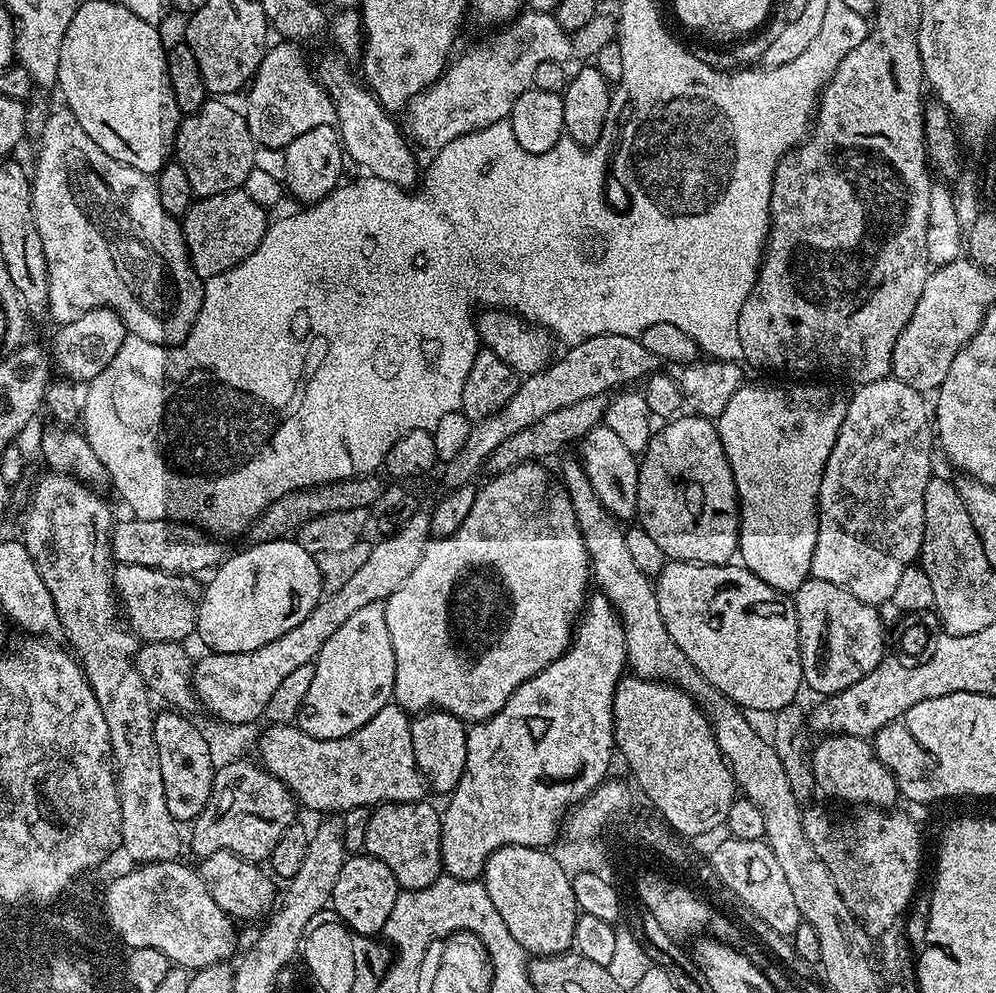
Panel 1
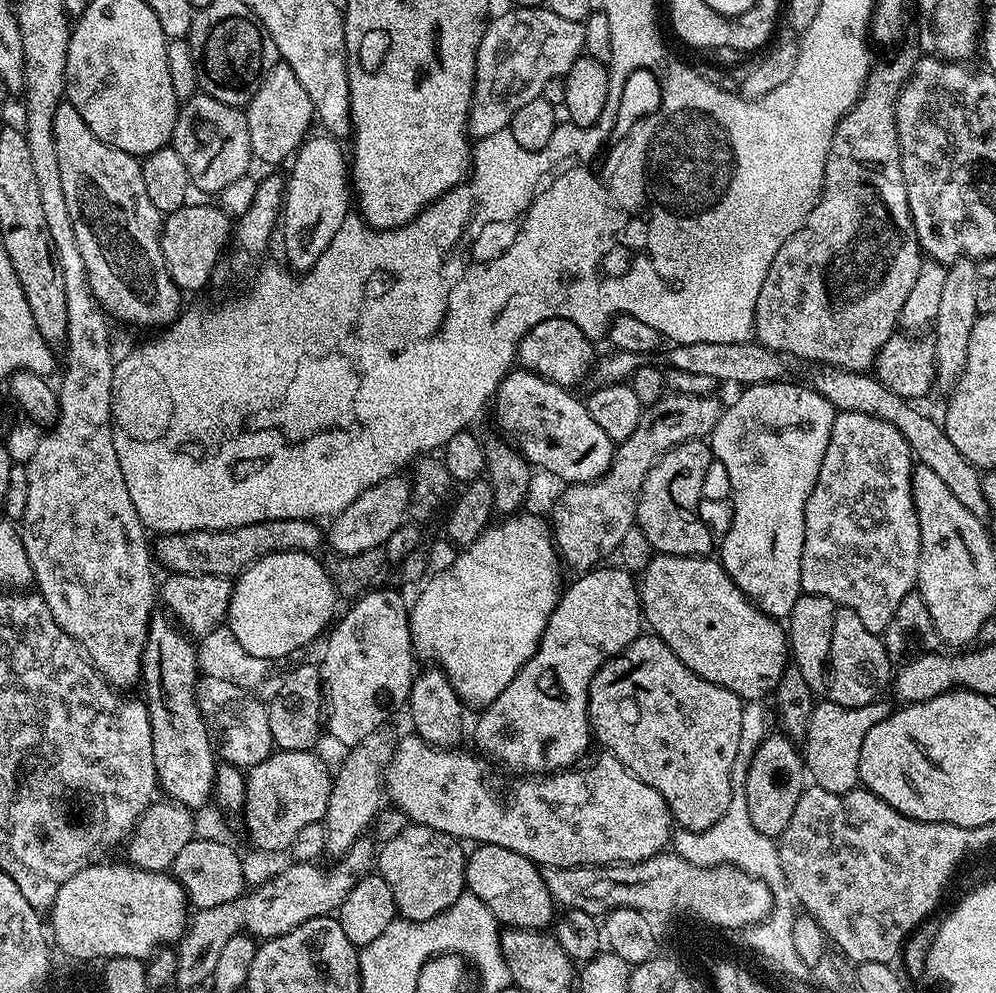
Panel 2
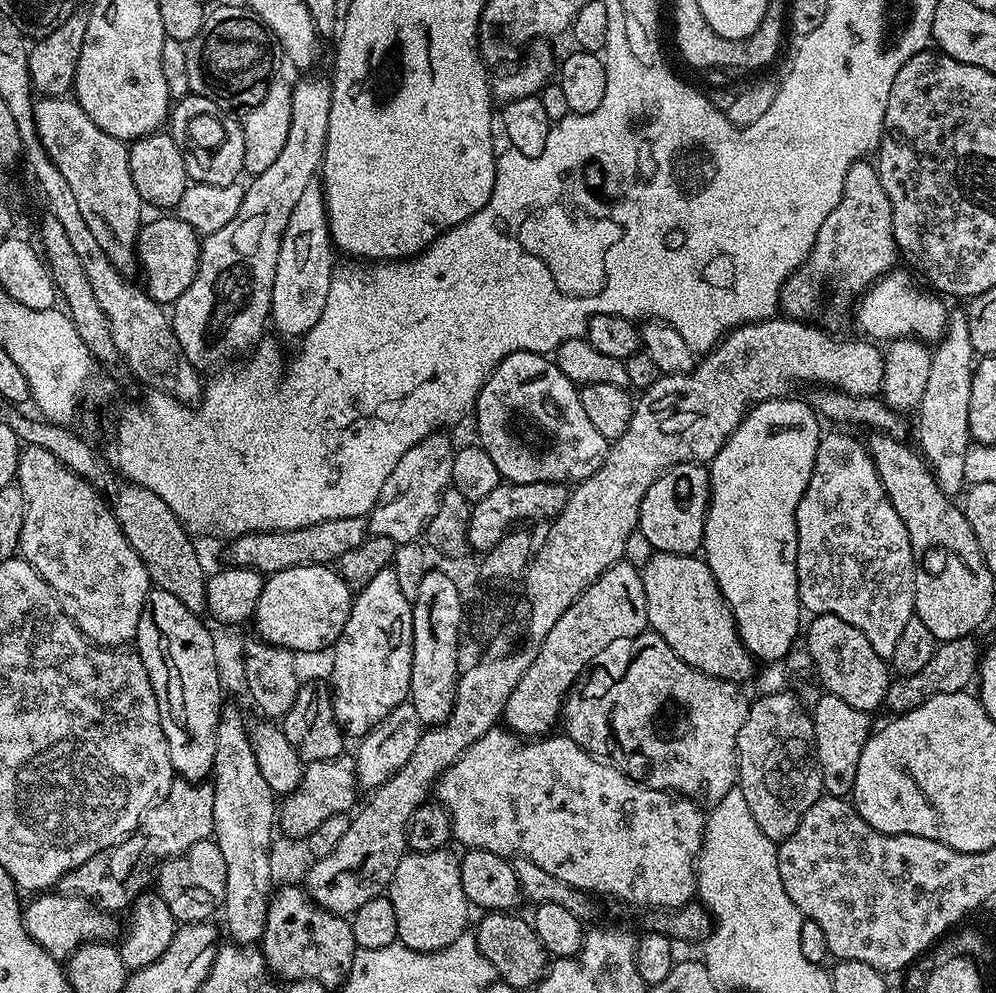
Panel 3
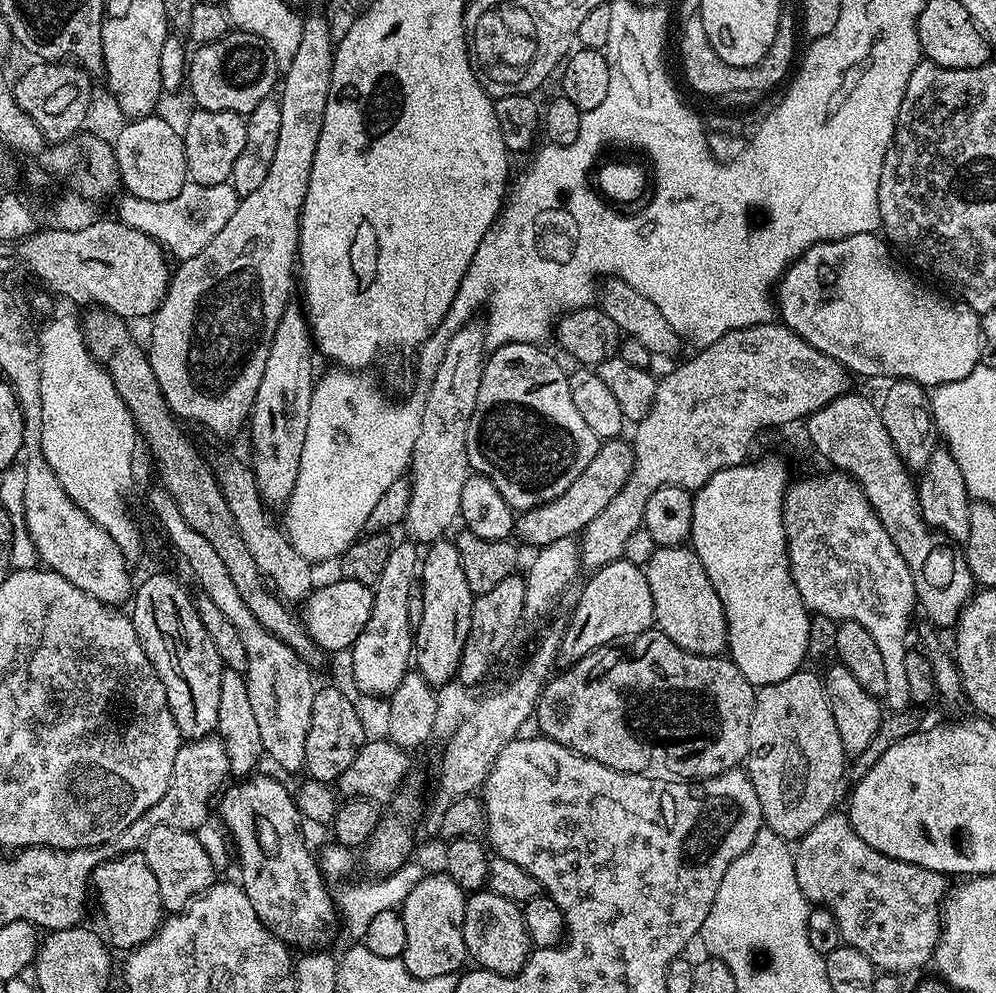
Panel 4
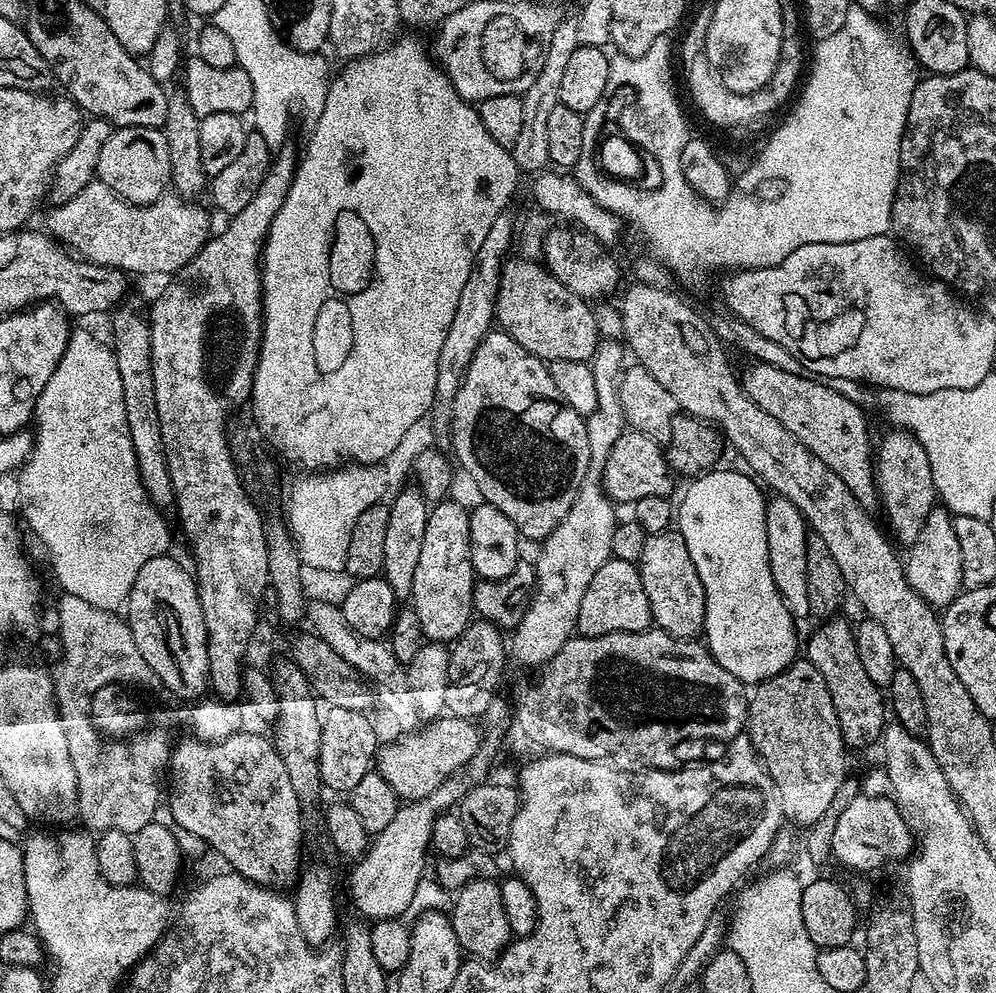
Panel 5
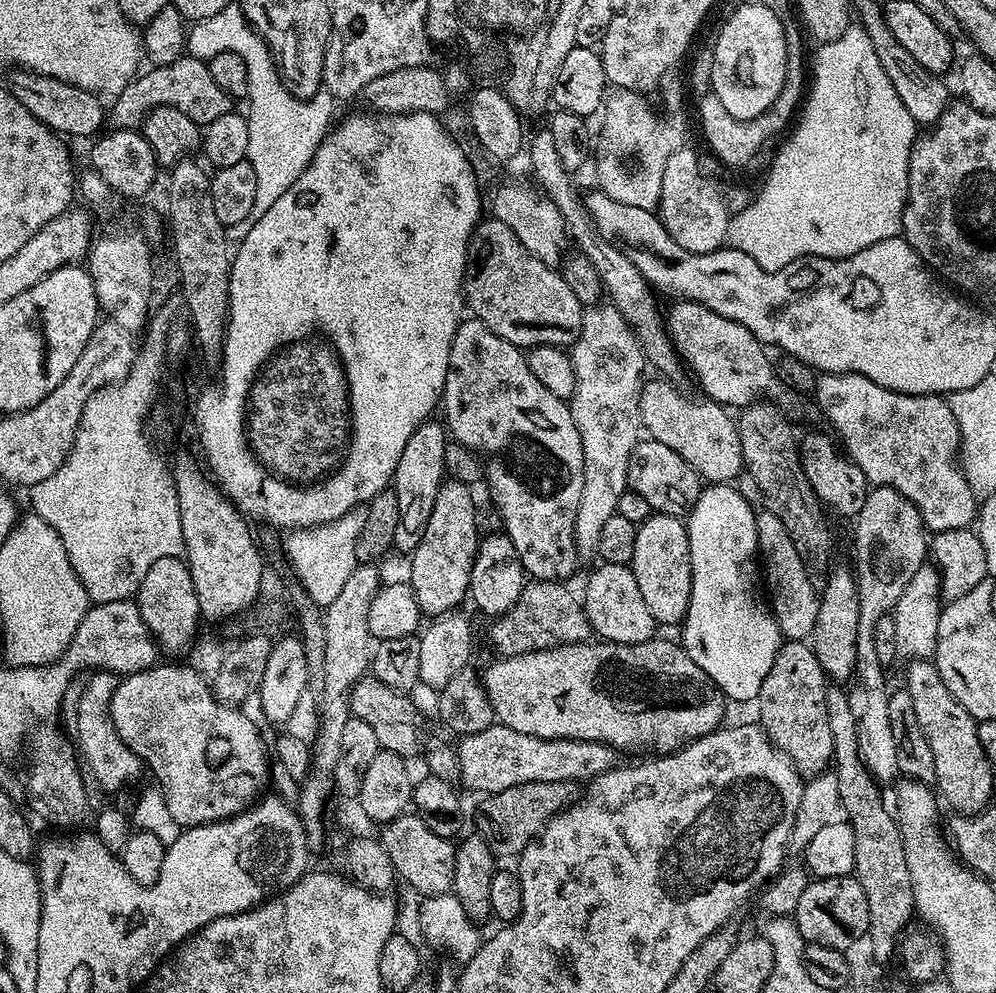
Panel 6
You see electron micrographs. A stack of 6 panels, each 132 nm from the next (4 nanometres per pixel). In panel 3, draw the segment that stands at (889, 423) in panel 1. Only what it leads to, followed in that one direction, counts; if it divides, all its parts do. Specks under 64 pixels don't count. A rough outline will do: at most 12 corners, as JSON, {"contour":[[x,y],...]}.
{"contour":[[825,431],[796,594],[891,661],[918,560],[865,441]]}

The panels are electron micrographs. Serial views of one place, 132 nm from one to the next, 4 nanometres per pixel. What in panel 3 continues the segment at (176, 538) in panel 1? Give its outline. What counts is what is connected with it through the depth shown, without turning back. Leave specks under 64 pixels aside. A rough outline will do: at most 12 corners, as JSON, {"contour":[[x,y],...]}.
{"contour":[[363,516],[245,532],[235,567],[261,574],[332,566],[369,535]]}

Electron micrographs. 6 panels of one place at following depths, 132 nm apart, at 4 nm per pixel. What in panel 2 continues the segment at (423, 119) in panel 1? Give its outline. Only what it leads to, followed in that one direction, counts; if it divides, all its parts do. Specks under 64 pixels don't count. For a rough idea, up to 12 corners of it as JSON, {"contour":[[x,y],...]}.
{"contour":[[546,6],[489,19],[469,137],[505,131],[584,52]]}

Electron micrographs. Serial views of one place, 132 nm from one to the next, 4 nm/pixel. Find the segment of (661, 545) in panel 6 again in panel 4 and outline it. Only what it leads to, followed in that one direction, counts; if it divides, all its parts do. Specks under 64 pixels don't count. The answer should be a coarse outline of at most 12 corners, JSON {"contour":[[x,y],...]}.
{"contour":[[691,547],[643,569],[655,627],[682,650],[728,647],[722,598]]}

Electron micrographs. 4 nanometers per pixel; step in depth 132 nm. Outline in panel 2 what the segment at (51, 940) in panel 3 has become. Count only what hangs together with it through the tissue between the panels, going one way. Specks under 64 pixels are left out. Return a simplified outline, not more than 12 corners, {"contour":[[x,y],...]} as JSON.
{"contour":[[83,868],[50,909],[55,947],[147,961],[190,923],[184,885]]}

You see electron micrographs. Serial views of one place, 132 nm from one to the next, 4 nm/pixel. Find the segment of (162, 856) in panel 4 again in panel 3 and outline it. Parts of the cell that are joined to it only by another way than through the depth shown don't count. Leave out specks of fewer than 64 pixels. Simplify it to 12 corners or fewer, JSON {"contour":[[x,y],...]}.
{"contour":[[215,839],[161,863],[158,894],[178,922],[221,911]]}

